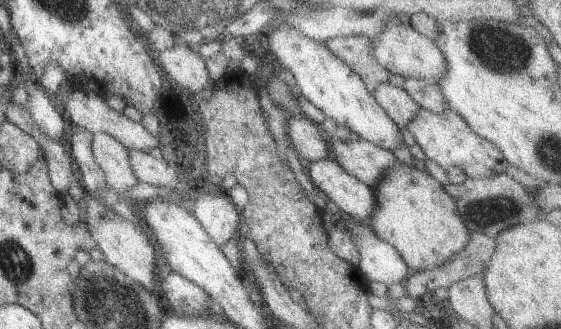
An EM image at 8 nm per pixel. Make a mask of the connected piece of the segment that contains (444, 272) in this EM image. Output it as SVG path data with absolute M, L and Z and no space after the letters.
M471 233L467 245L445 265L437 269L429 269L423 273L411 273L405 279L405 291L413 301L419 303L421 295L435 293L439 287L447 289L449 285L463 281L467 277L475 277L481 273L481 265L487 265L491 255L495 253L495 239L483 233Z

